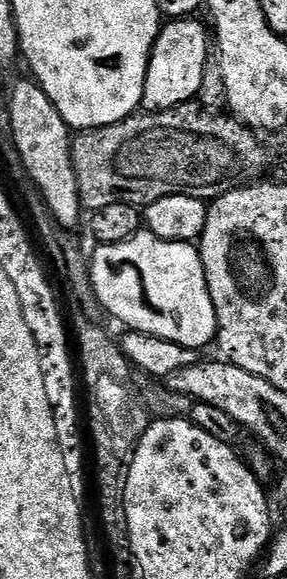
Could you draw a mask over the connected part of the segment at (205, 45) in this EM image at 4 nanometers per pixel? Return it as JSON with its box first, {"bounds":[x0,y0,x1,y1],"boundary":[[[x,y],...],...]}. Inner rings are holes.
{"bounds":[141,17,211,111],"boundary":[[[192,17],[169,20],[158,29],[153,51],[149,53],[149,67],[141,97],[141,106],[146,111],[169,110],[196,99],[205,67],[211,62],[211,34],[193,21],[197,20]]]}

